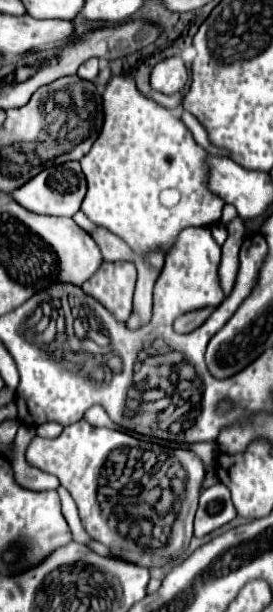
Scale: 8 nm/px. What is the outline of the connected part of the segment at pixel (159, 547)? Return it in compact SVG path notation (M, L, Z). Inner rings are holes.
M80 420L66 426L54 440L36 436L28 446L26 462L48 474L54 474L60 480L60 484L78 504L80 520L88 536L108 546L110 552L120 560L144 568L160 568L190 544L192 520L206 476L202 460L192 450L166 448L150 440L134 438L120 430L94 428L86 420Z

